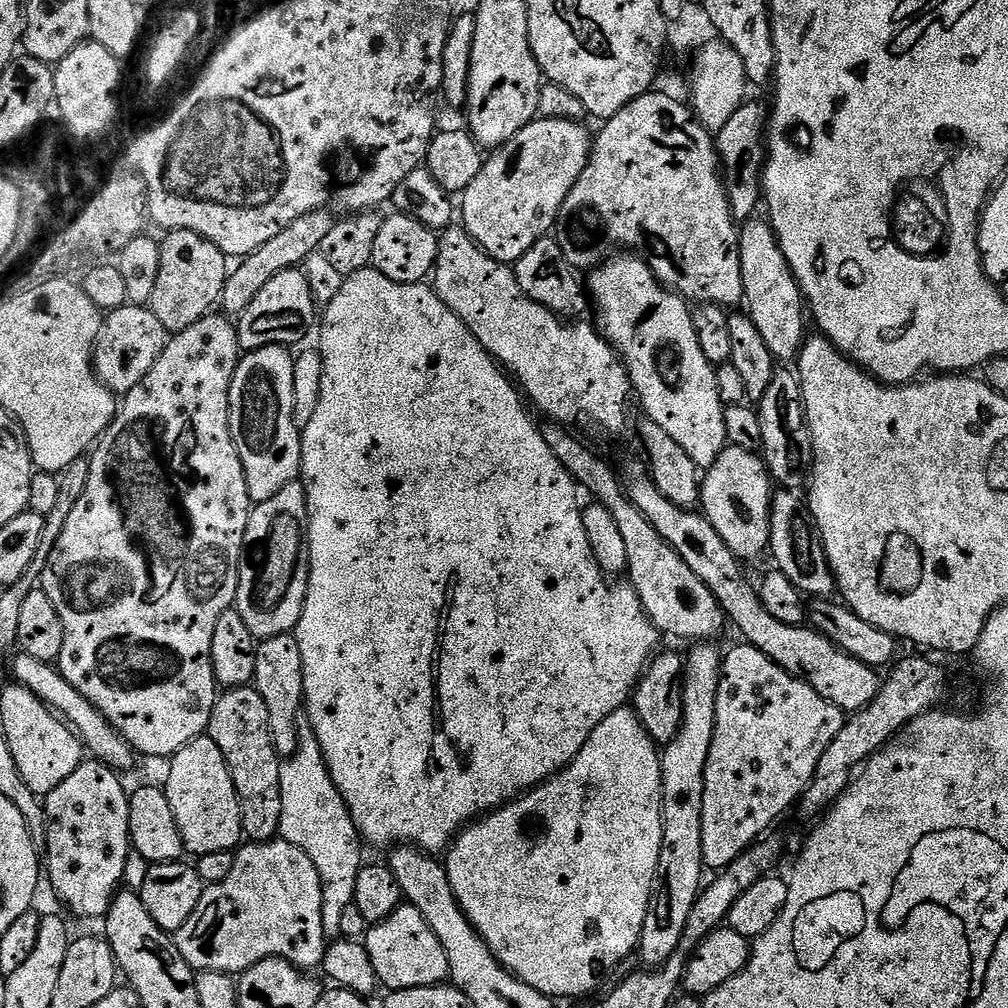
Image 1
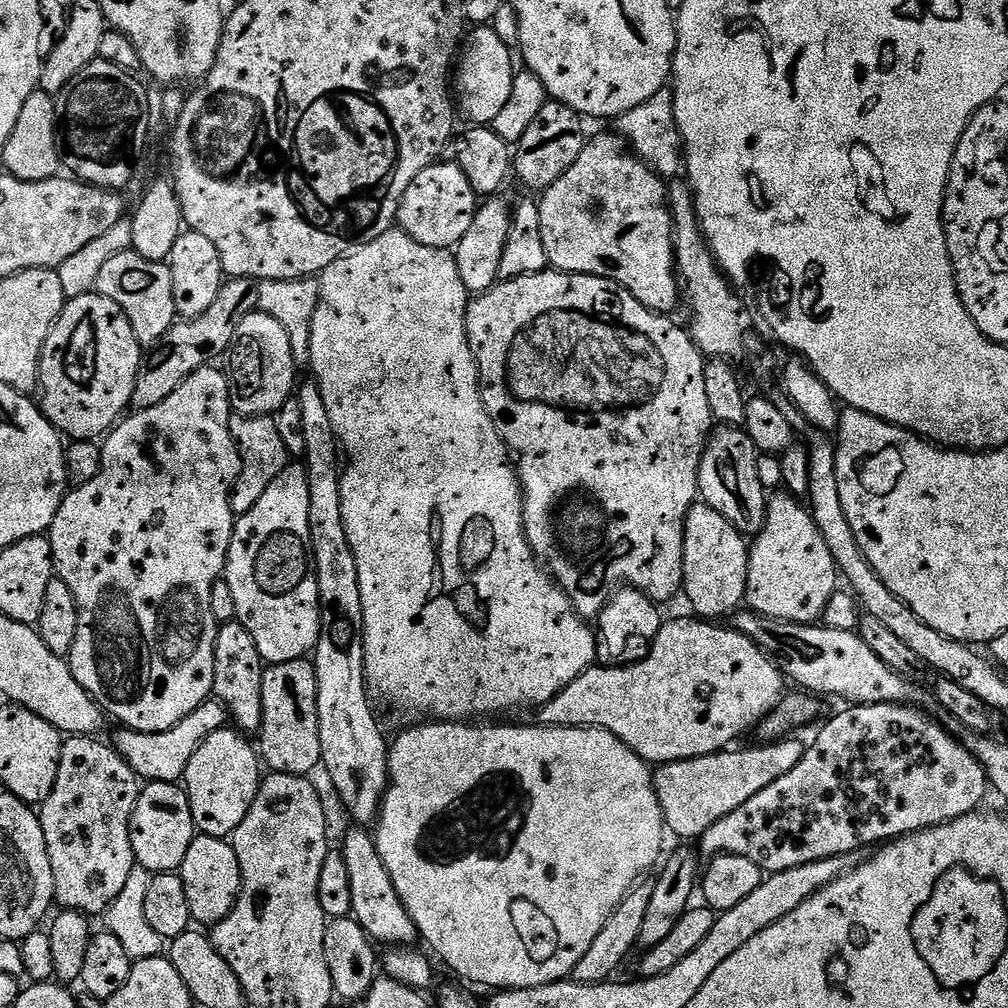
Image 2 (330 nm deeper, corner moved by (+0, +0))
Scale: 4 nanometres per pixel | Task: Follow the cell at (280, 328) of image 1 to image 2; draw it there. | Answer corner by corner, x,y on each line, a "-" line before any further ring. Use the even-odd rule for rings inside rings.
257,310
242,318
242,326
238,326
238,334
226,353
227,360
232,406
241,417
272,416
286,401
293,399
298,367
291,353
290,334
286,326
270,314

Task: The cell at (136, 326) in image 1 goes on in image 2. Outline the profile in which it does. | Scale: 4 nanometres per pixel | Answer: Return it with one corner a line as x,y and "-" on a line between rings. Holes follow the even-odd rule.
95,290
88,292
85,296
71,297
65,303
62,314
54,322
54,326
46,338
44,349
40,355
40,382
38,392
39,395
44,395
44,400
42,399
42,411
44,415
48,417
48,421
63,433
65,437
71,438
72,440
96,440
97,438
103,437
105,434
111,432
117,421
129,411
132,403
132,395
134,394
134,382
136,381
136,375
140,372
141,363
142,349
140,343
138,342
138,338
134,338
134,330
126,318
122,306
118,306
118,302
114,302
110,298
100,295

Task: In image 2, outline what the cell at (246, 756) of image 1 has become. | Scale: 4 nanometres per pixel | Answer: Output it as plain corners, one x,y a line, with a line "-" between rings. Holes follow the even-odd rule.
239,619
229,620
217,627
212,691
221,703
227,704
231,723
241,733
256,734
263,729
262,682
265,667
264,659
258,654
258,645
254,642
254,634
250,634

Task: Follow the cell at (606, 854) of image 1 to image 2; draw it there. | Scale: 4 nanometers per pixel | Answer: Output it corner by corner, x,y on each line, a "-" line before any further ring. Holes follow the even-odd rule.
420,722
417,723
420,724
417,728
408,728
397,740
393,739
388,753
388,770
390,773
388,790
384,794
384,802
380,808
374,835
378,846
378,854
382,854
382,862
394,882
394,890
398,890
402,902
408,907
410,918
416,923
419,939
421,941
424,939
461,976
461,978
459,977
461,981
469,980
469,982
464,982
469,985
481,984
484,988
492,988
491,990
546,986
547,984
553,984
556,980
567,980
571,977
574,966
578,966
579,960
582,959
582,954
586,954
586,950
590,950
590,946
594,946
594,938
598,938
598,930
602,930
602,926
606,926
606,918
610,918
610,914
614,914
614,910
622,902
622,898
626,898
628,891
636,885
641,877
651,873
648,871
652,867
655,869
661,863
662,855
660,856
660,851
664,848
664,836
666,837
664,811
660,805
660,798
656,793
654,772
648,761
643,760
633,748
626,746
613,732
608,732
605,728
554,728
551,726
511,728
508,724
496,723
500,722

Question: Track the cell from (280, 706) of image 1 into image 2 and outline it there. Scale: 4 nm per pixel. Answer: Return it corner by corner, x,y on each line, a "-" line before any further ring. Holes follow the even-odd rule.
305,658
265,667
262,682
264,726
259,733
258,752
272,772
308,776
321,767
322,742
318,726
318,678
316,665

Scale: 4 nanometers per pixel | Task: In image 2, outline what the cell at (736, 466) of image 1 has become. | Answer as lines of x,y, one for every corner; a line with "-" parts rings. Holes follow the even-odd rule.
777,491
768,501
768,513
762,530
755,533
750,544
747,607
762,616
769,616
771,620
785,620
791,624
814,624
823,617
830,598
838,591
836,580
838,581
838,569
830,554
830,546
826,546
826,538
822,538
811,511
787,491

